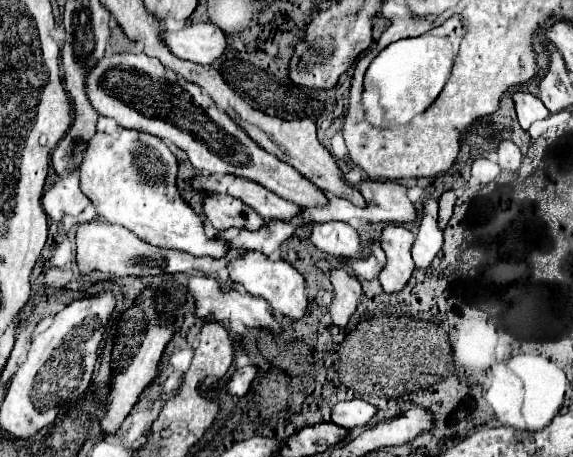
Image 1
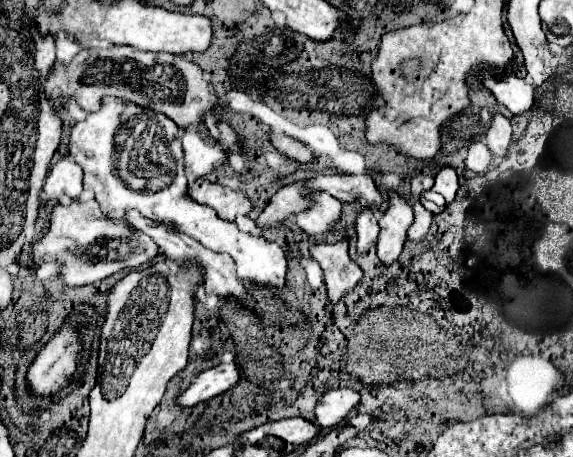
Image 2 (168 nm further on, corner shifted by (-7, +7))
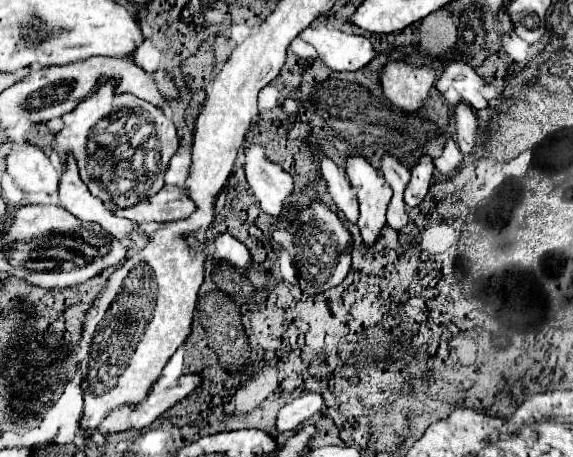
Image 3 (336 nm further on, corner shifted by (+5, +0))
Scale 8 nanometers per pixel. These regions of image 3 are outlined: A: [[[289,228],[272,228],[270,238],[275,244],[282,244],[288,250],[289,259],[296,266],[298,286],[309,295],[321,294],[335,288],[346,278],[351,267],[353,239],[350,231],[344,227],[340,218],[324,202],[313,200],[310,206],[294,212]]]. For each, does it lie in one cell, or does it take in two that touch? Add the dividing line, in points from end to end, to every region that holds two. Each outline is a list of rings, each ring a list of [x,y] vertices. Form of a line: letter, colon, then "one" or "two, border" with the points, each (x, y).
A: one

